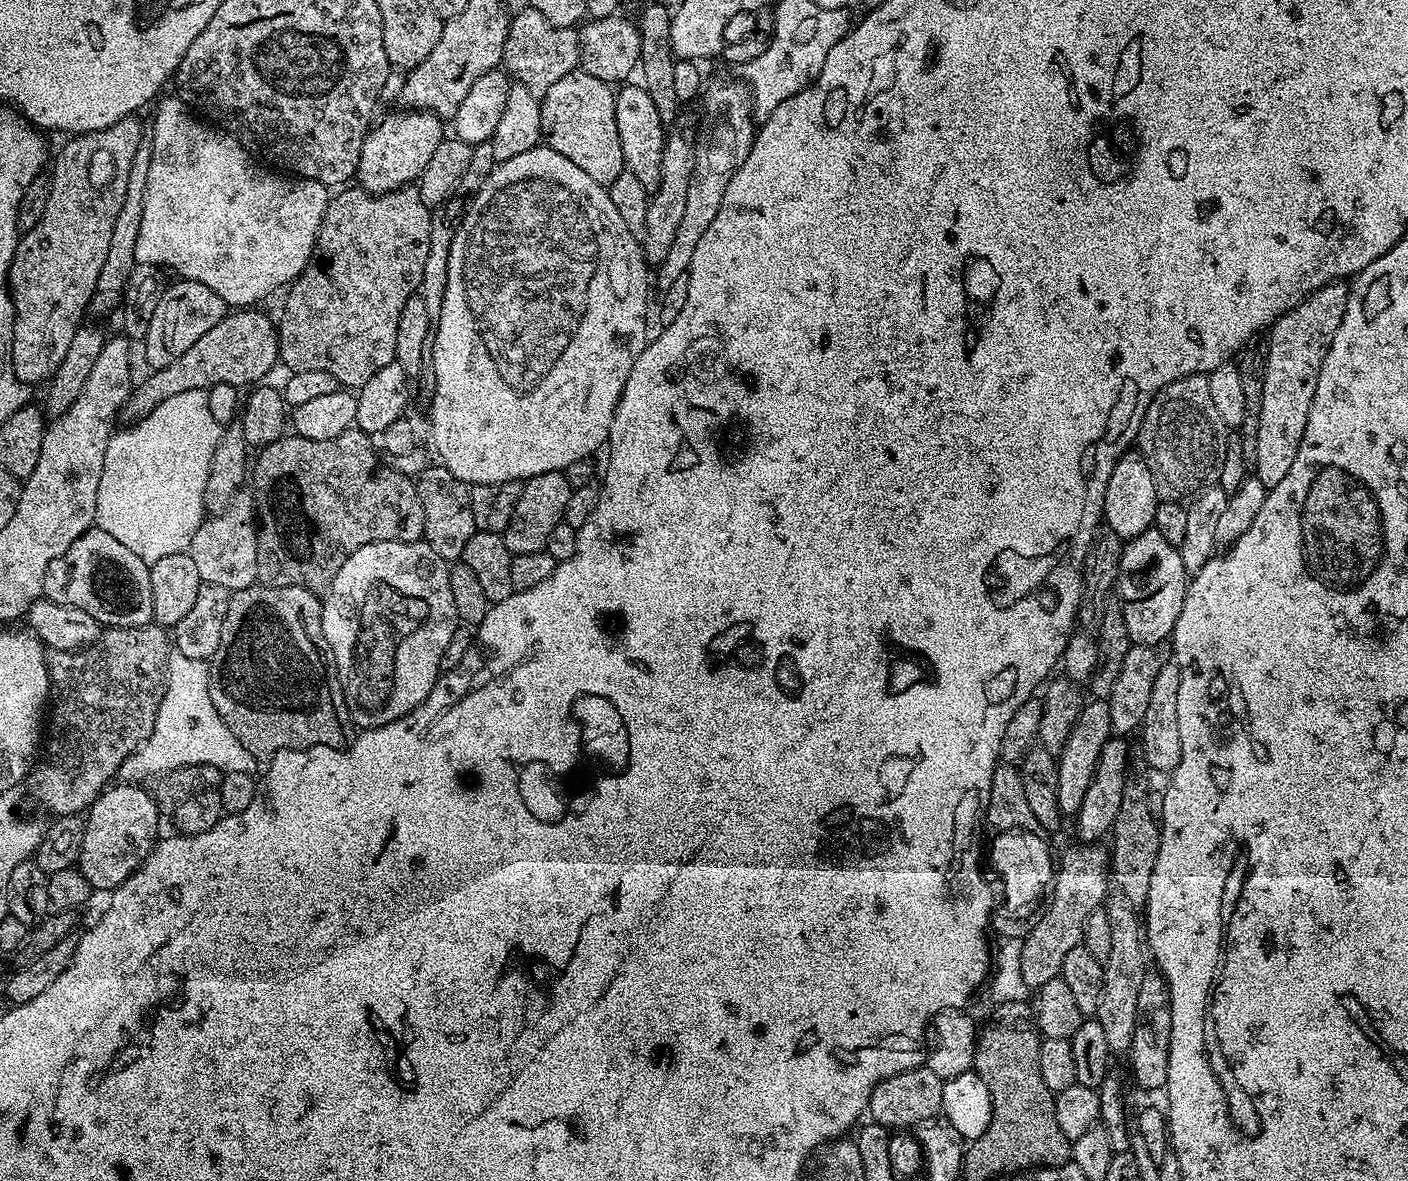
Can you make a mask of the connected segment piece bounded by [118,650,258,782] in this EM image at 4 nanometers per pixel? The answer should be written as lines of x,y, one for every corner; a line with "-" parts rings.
172,650
168,653
168,687
164,690
164,697
158,708
154,730
144,740
141,746
134,754
122,762
118,776
124,782
144,782
144,779
155,778
170,770
178,770
186,766
195,764
209,764
218,766
223,772
250,772
255,773
258,767
256,757
230,734
230,726
222,722
222,714
214,710
214,702
210,698
210,686
208,685
208,666
209,661
195,660
186,658
186,654

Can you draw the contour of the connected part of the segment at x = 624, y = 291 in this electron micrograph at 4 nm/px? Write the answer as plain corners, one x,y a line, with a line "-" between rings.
537,146
537,147
534,147
534,148
531,148
531,149
530,149
530,150
526,150
526,154
518,154
518,155
517,155
517,156
515,156
515,157
514,157
514,158
510,158
510,159
509,159
509,160
502,160
502,161
499,161
499,163
497,163
497,165
496,165
496,169
494,169
494,171
493,171
493,172
491,172
491,174
489,174
489,176
488,176
488,177
487,177
487,178
486,178
486,182
485,182
485,183
484,183
484,185
483,185
483,186
481,186
481,187
480,187
480,191
479,191
479,192
477,192
477,193
476,193
476,195
475,195
475,196
473,196
473,197
472,197
472,199
471,199
471,201
470,201
470,203
469,203
469,204
468,204
468,205
467,205
467,208
466,208
466,211
465,211
465,214
464,214
464,218
463,218
463,220
461,220
461,221
460,221
460,225
459,225
459,226
458,226
458,230
457,230
457,231
456,231
456,233
455,233
455,234
454,234
454,242
450,242
450,262
449,262
449,263
448,263
448,269
447,269
447,270
446,270
446,292
445,292
445,294
444,294
444,297
443,297
443,298
442,298
442,310
441,310
441,311
440,311
440,318
439,318
439,320
437,320
437,321
435,321
435,324
434,324
434,335
433,335
433,336
432,336
432,337
431,337
431,340
430,340
430,343
431,343
431,346
432,346
432,359
431,359
431,362
432,362
432,369
433,369
433,370
434,370
434,374
435,374
435,375
436,375
436,390
435,390
435,392
433,392
433,393
432,393
432,395
431,395
431,397
430,397
430,403
432,403
432,440
433,440
433,442
434,442
434,443
436,443
436,452
437,452
437,454
438,454
438,455
440,455
440,460
439,460
439,463
440,463
440,464
441,464
441,465
443,465
443,467
445,467
445,468
448,468
448,469
449,469
449,470
450,470
450,474
454,474
454,478
458,478
458,479
459,479
459,480
460,480
460,481
461,481
461,482
463,482
463,483
464,483
464,484
467,484
467,485
469,485
469,486
471,486
471,485
474,485
474,484
493,484
493,483
494,483
494,482
510,482
510,481
511,481
511,480
518,480
518,481
521,481
521,482
523,482
523,481
525,481
525,480
529,480
529,479
530,479
530,478
534,478
534,477
535,477
535,476
537,476
537,475
538,475
538,474
546,474
546,473
547,473
547,472
564,472
564,471
565,471
565,468
567,468
567,467
568,467
568,466
570,466
570,464
571,464
571,463
572,463
572,462
578,462
578,461
579,461
579,460
586,460
586,459
589,459
589,458
592,458
592,457
595,457
595,456
596,456
596,454
595,454
595,452
596,452
596,451
598,451
598,450
599,450
599,448
601,448
601,449
603,449
603,448
604,448
604,447
605,447
605,445
607,445
607,442
608,442
608,435
609,435
609,434
610,434
610,422
611,422
611,421
612,421
612,411
614,411
614,410
615,410
615,409
616,409
616,404
617,404
617,402
619,402
619,400
620,400
620,395
621,395
621,394
622,394
622,390
623,390
623,389
624,389
624,387
625,387
625,386
626,386
626,378
630,378
630,370
634,370
634,362
638,362
638,354
642,354
642,350
643,350
643,349
644,349
644,348
645,348
645,346
647,346
647,344
648,344
648,343
650,343
650,335
649,335
649,336
648,336
648,284
649,284
649,288
650,288
650,272
649,272
649,276
648,276
648,271
650,271
650,268
649,268
649,265
648,265
648,264
647,264
647,263
646,263
646,261
645,261
645,259
644,259
644,250
643,250
643,247
642,247
642,244
641,244
641,241
640,241
640,240
639,240
639,239
638,239
638,238
637,238
637,237
636,237
636,236
635,236
635,235
634,235
634,234
630,234
630,230
626,230
626,222
622,222
622,214
618,214
618,210
614,210
614,202
610,202
610,194
609,194
609,193
608,193
608,189
607,189
607,187
605,187
605,185
603,185
603,184
599,184
599,183
598,183
598,182
594,182
594,178
590,178
590,174
586,174
586,173
585,173
585,172
583,172
583,170
581,170
581,169
580,169
580,167
579,167
579,166
574,166
574,162
570,162
570,158
562,158
562,154
558,154
558,150
554,150
554,149
553,149
553,148
550,148
550,147
547,147
547,146

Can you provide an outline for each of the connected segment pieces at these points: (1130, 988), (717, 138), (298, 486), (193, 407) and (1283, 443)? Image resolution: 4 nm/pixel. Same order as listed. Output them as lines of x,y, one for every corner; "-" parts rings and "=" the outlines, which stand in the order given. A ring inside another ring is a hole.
1113,891
1111,895
1107,897
1106,903
1103,905
1102,911
1108,915
1110,918
1110,958
1106,958
1102,961
1104,966
1104,977
1102,978
1102,995
1098,997
1098,1010
1094,1019
1100,1023
1102,1030
1106,1034
1106,1042
1110,1042
1110,1050
1114,1054
1124,1054
1127,1053
1130,1042
1134,1038
1134,1030
1136,1029
1136,1019
1138,1018
1138,986
1142,986
1142,978
1144,977
1146,971
1146,965
1144,965
1144,956
1146,960
1146,944
1142,939
1142,920
1138,915
1136,917
1137,909
1125,898
1125,896
1119,891
=
716,80
703,89
700,104
701,128
695,129
696,149
694,150
694,172
690,178
690,190
686,193
686,210
682,217
682,226
678,226
678,234
666,253
666,258
658,265
654,284
663,290
685,275
694,258
694,250
698,250
698,238
706,234
710,222
714,222
714,214
722,206
722,198
726,194
726,186
730,186
730,178
746,162
756,137
757,121
752,114
752,101
743,83
735,84
732,80
=
353,426
347,432
338,434
338,438
330,438
326,442
314,442
310,438
302,438
295,434
285,434
280,439
270,442
265,448
259,449
257,458
250,468
250,488
254,493
256,502
256,545
258,546
258,570
257,581
269,588
281,588
282,586
298,586
317,594
323,593
334,582
338,570
342,570
342,562
367,544
374,542
406,542
417,543
424,535
424,515
422,514
422,498
418,498
416,480
413,477
403,476
396,468
387,468
380,464
376,457
376,448
371,444
369,433
361,432
=
186,390
186,394
174,394
166,406
155,408
146,417
146,425
128,426
124,432
124,444
109,442
102,466
102,482
98,482
95,527
106,530
138,554
147,564
167,558
169,554
187,552
198,526
205,520
204,491
210,470
210,458
220,441
222,426
210,415
210,402
205,390
=
1333,280
1314,290
1305,300
1298,302
1298,306
1279,316
1266,333
1268,348
1264,352
1258,458
1254,465
1254,474
1262,486
1278,486
1278,482
1286,478
1290,466
1294,466
1294,458
1298,458
1298,446
1302,446
1302,434
1306,434
1318,374
1334,342
1334,334
1338,334
1338,326
1342,326
1342,314
1346,314
1348,289
1345,281

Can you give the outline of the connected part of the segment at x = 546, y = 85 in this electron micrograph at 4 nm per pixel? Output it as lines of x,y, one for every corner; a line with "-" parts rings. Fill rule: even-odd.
530,6
523,8
514,22
510,22
502,68
515,83
526,86
530,94
544,96
546,90
550,90
550,86
554,86
554,82
562,78
562,74
577,71
579,62
580,38
576,28
554,26

